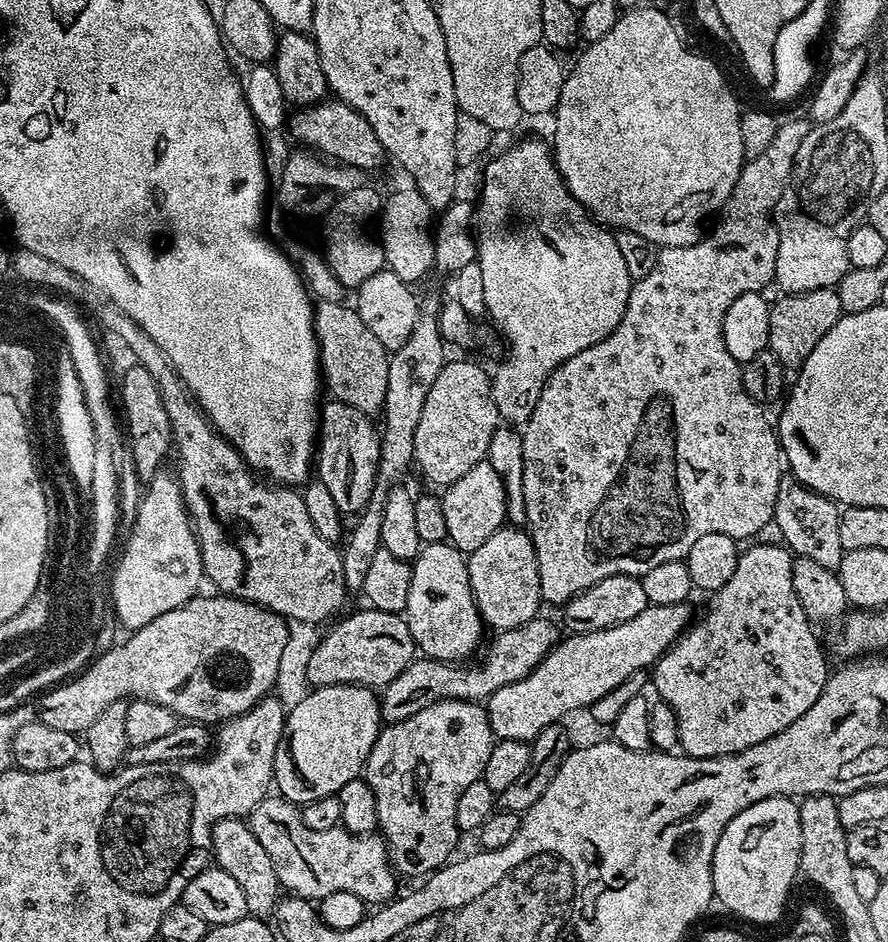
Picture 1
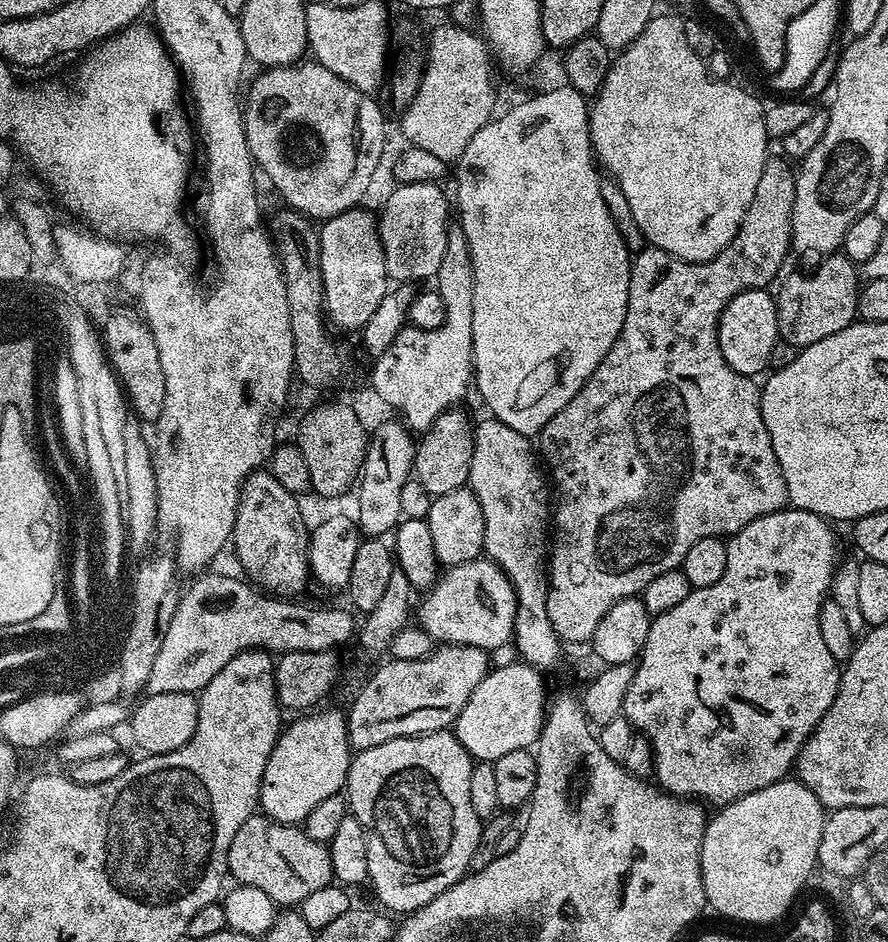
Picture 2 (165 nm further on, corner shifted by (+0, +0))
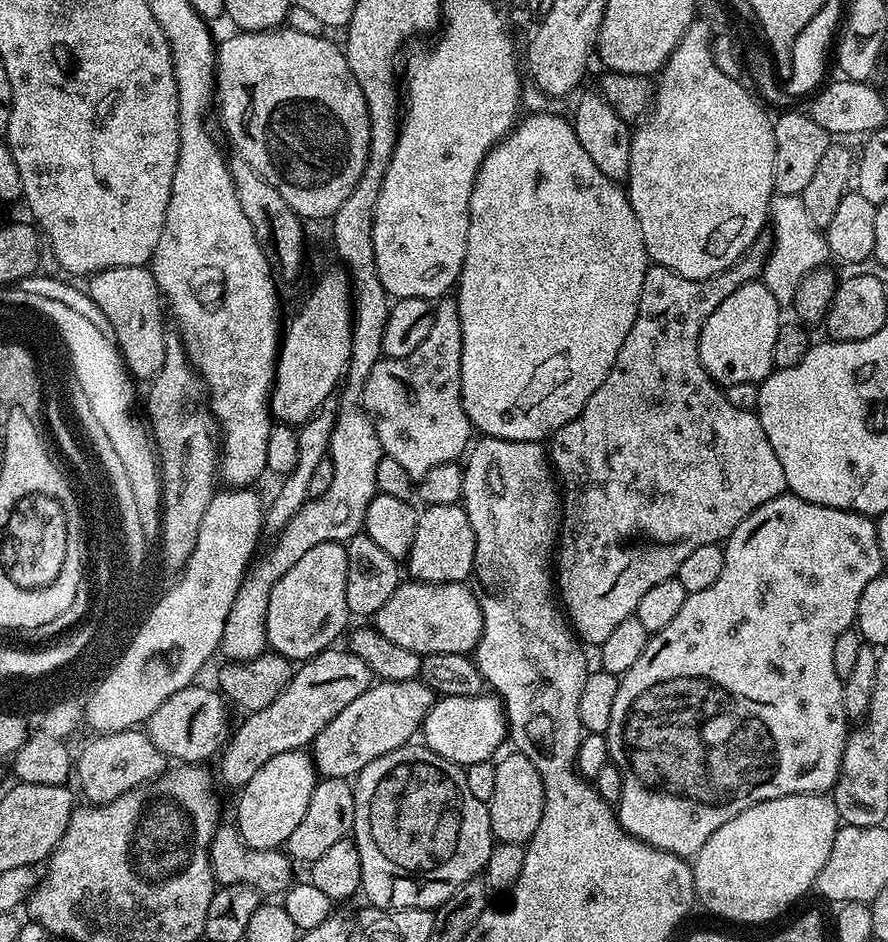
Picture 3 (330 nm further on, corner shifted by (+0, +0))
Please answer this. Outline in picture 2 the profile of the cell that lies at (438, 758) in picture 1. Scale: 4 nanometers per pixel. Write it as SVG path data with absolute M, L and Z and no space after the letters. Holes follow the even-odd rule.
M455 731L427 732L421 736L403 736L394 738L390 742L382 742L382 746L370 746L370 750L356 752L348 761L348 782L346 785L346 799L350 814L362 822L362 830L366 834L366 862L368 863L368 880L376 891L376 896L385 904L383 907L389 913L400 912L407 914L417 912L426 902L438 898L450 886L454 886L469 871L468 863L474 850L478 850L482 821L478 814L474 814L474 806L470 802L470 774L474 761L472 755L465 750L462 742L458 742Z

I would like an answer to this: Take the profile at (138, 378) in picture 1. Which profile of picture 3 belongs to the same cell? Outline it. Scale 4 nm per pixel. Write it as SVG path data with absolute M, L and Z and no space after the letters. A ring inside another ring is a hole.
M114 266L110 270L93 272L87 277L86 284L93 306L108 319L107 327L120 350L120 357L124 359L125 368L137 381L151 381L158 370L162 370L162 362L166 358L166 308L151 267Z

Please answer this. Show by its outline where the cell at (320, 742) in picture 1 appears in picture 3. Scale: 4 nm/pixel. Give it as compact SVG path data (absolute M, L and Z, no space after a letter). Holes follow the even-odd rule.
M307 751L274 754L274 758L270 758L270 762L266 762L266 766L257 770L254 778L239 789L234 824L240 837L258 850L287 845L290 833L306 815L306 806L310 806L310 794L314 794L317 779L316 767Z

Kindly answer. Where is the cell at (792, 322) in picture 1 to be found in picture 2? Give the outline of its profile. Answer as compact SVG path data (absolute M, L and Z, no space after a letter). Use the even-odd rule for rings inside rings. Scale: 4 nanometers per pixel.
M829 254L819 263L813 272L785 275L779 281L780 292L775 293L779 339L793 344L797 350L822 342L822 338L830 338L830 334L838 334L838 330L853 324L858 316L856 307L862 280L857 265L843 254Z

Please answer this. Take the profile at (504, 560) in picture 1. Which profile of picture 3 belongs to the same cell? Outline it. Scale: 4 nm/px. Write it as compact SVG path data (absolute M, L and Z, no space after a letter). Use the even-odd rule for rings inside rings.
M401 582L390 594L386 606L378 610L374 617L374 627L388 641L396 646L405 647L412 653L425 656L434 653L462 653L467 655L475 651L484 629L484 619L477 593L468 589L467 583L458 584L421 584L419 582Z

